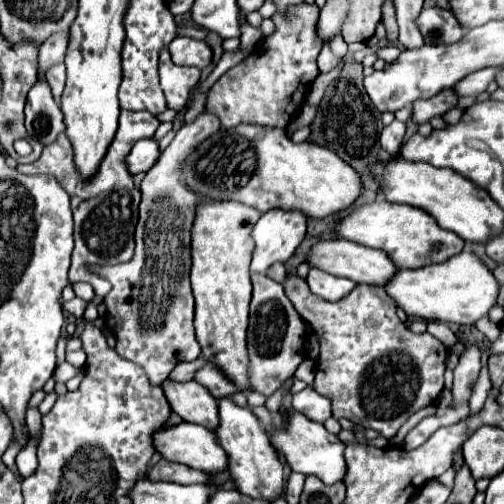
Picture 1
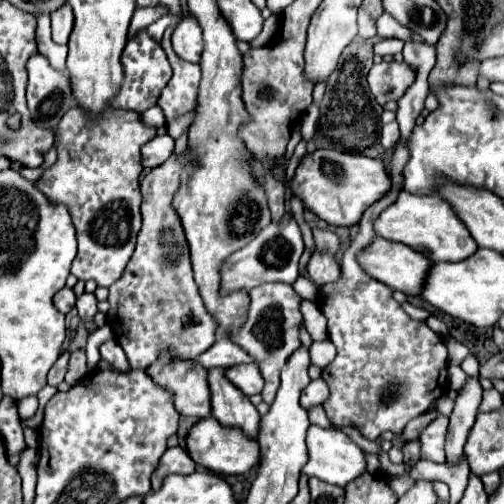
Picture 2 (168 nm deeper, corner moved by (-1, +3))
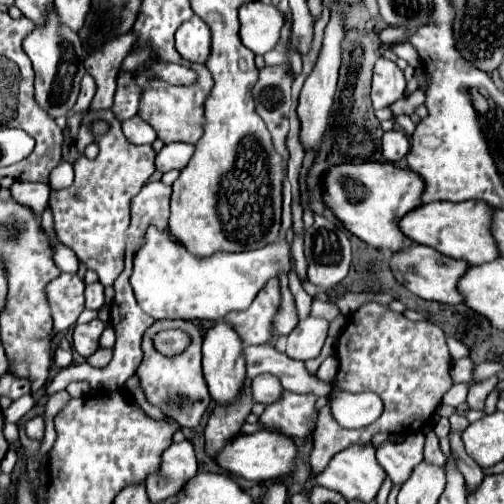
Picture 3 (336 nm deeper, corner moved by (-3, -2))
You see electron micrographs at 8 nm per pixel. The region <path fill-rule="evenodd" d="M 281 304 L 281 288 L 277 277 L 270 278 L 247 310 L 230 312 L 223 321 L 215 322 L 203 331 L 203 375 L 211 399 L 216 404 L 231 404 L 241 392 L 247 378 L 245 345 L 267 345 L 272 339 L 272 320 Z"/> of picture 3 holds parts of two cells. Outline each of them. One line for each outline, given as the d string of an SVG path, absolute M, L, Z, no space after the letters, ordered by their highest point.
M277 277L270 278L247 310L230 312L223 322L234 326L245 345L267 345L272 339L272 320L281 304L281 288Z
M219 321L205 328L202 343L203 375L208 386L211 399L216 404L231 404L241 392L247 378L245 342L239 338L234 326Z

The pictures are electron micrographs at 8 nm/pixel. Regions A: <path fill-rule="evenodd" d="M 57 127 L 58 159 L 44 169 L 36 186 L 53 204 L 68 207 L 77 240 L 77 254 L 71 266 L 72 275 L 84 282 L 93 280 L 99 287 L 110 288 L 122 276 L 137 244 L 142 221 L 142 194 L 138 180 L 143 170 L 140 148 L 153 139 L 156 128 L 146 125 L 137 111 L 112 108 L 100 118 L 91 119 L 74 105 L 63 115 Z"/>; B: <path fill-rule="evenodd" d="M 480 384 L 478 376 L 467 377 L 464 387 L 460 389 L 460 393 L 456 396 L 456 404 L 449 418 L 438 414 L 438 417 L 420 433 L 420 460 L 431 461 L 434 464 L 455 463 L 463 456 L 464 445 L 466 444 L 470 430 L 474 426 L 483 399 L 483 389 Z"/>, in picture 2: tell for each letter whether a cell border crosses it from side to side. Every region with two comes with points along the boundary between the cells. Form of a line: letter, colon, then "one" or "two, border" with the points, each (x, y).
A: one
B: two, border (449, 418), (444, 441), (444, 456), (447, 461)

